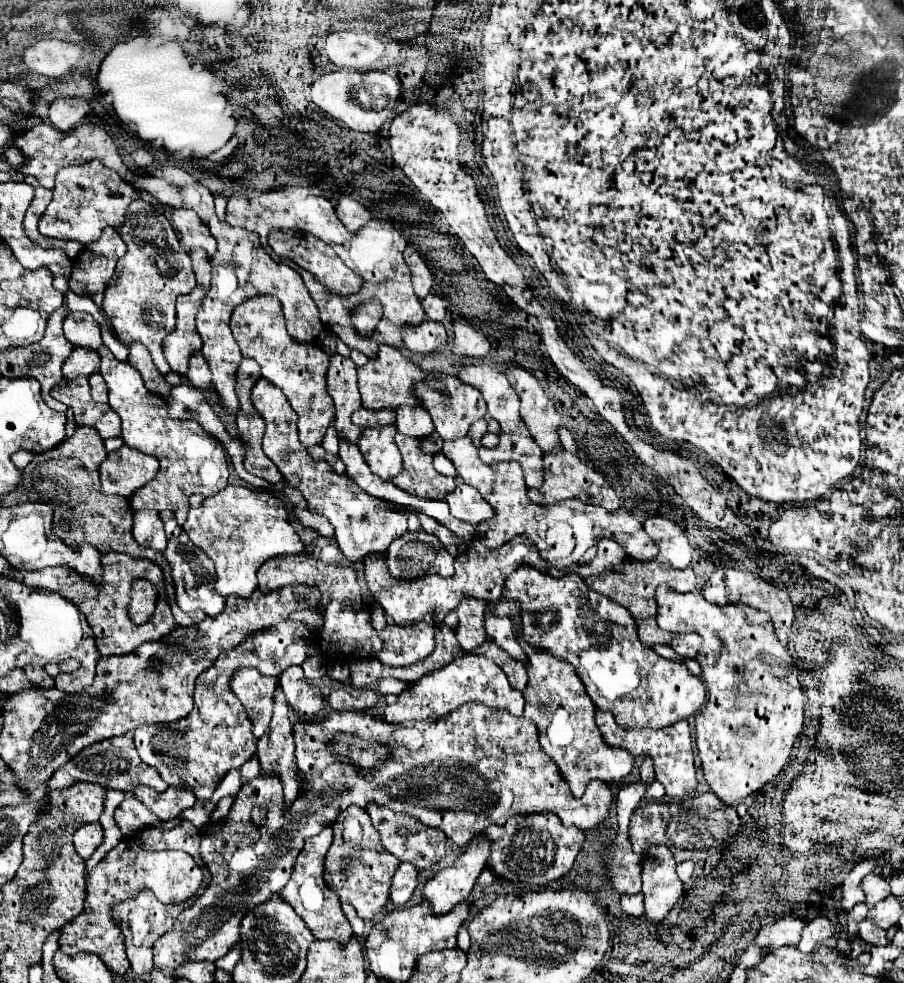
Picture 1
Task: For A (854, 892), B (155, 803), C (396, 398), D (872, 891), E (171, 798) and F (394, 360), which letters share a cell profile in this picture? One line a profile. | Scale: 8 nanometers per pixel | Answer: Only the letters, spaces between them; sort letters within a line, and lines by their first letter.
A
B E
C F
D

